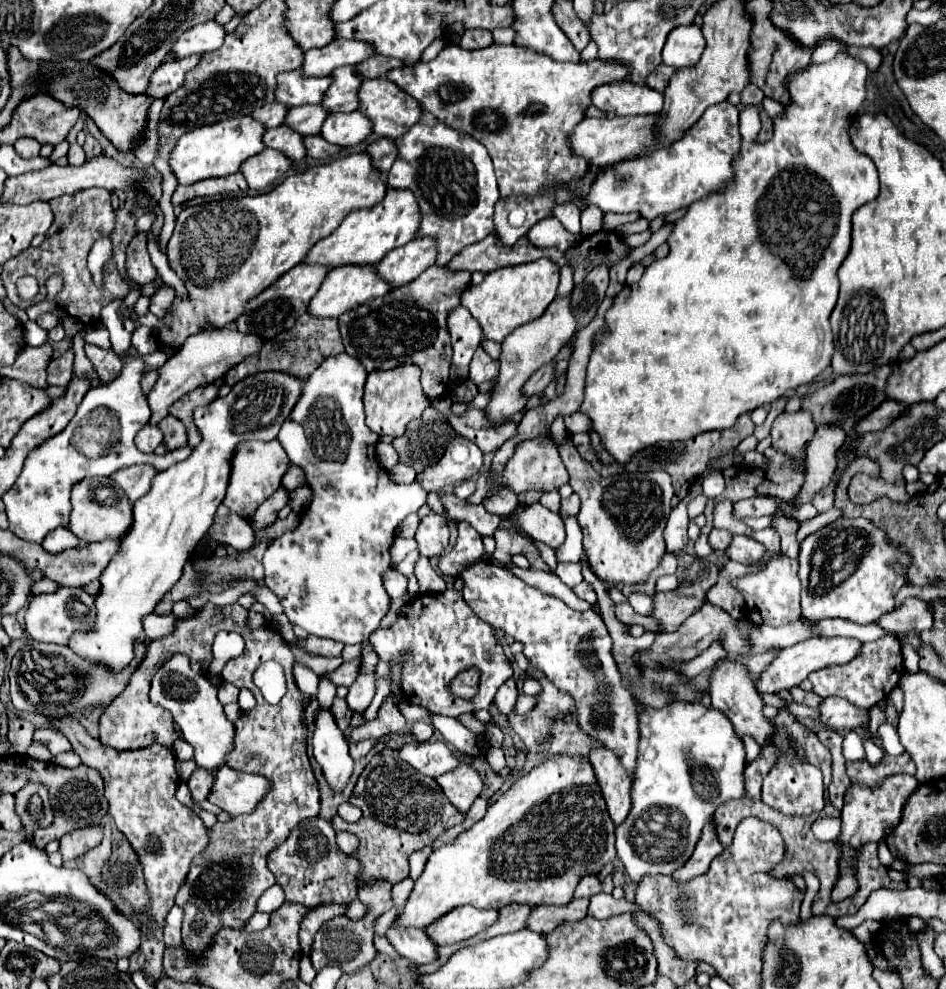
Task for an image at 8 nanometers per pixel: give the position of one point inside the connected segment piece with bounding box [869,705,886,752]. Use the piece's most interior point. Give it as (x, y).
(877, 716)

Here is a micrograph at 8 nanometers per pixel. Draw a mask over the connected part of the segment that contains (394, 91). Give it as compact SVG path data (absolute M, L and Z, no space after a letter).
M375 78L375 80L363 80L361 90L359 90L359 100L361 100L361 112L367 114L373 120L373 130L379 136L387 138L399 138L403 136L411 126L415 126L423 114L421 104L403 92L399 86L395 86L387 78Z

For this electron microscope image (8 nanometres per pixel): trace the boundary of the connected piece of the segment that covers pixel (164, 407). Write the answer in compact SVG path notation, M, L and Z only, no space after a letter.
M219 328L219 330L209 330L209 332L199 332L189 336L185 344L159 368L159 380L147 394L149 408L151 408L149 424L157 426L159 420L169 414L169 408L173 406L173 402L177 402L179 398L183 398L185 394L201 386L213 384L215 380L223 378L231 368L235 368L243 358L261 352L263 342L265 338L257 334L243 334L233 328Z

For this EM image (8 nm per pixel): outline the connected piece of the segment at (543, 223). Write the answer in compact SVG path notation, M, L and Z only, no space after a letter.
M543 218L539 220L529 232L527 232L527 238L533 246L537 248L557 248L561 252L569 250L571 246L575 246L579 242L579 236L577 234L571 234L567 232L561 222L557 218Z

